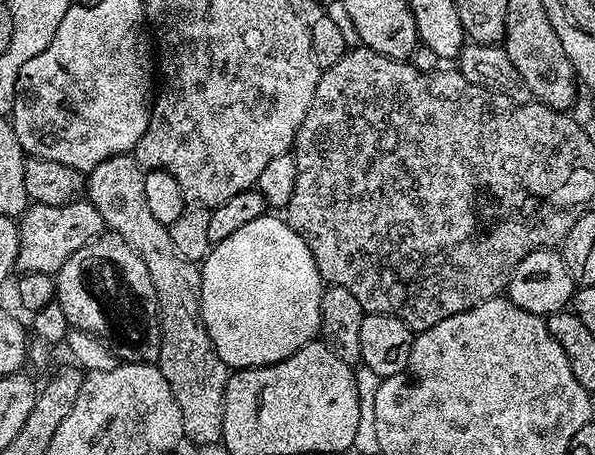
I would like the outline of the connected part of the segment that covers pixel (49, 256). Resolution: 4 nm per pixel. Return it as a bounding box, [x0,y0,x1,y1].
[16,200,105,275]

